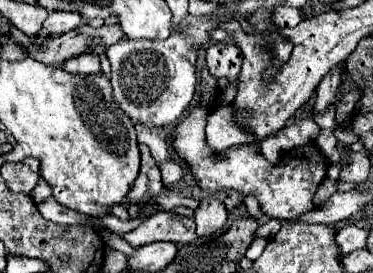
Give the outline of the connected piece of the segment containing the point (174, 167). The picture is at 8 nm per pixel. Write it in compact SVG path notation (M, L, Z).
M162 162L160 170L162 170L162 182L164 184L180 182L184 178L184 166L178 162Z

